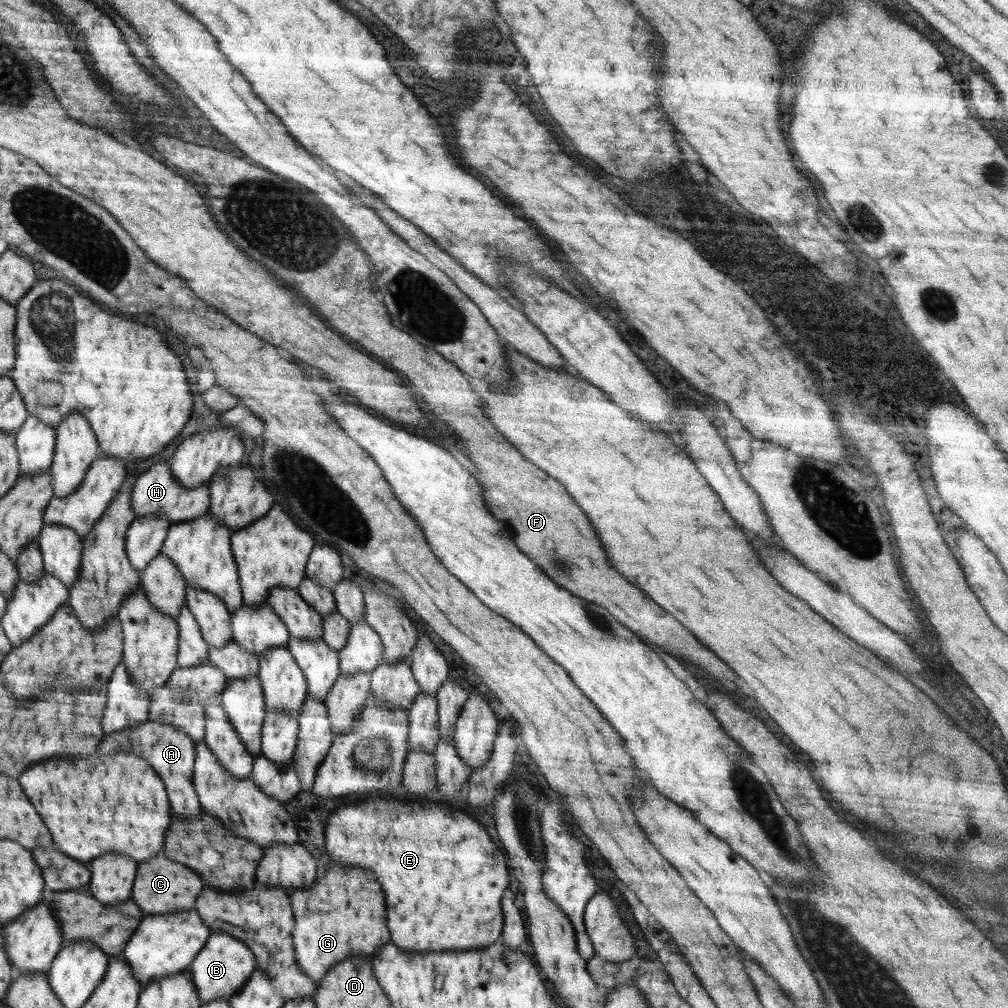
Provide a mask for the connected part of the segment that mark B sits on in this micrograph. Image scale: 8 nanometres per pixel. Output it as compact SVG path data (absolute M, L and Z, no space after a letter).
M218 926L214 928L207 945L199 955L196 955L188 969L192 972L200 998L206 1004L216 999L229 1001L231 996L238 994L243 984L251 978L257 968L257 958L252 949L248 948L244 941L226 933L224 927Z

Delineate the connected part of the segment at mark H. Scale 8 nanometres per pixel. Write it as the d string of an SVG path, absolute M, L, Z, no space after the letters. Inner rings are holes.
M156 464L137 478L133 492L131 492L131 504L136 512L136 518L150 513L164 513L170 524L181 523L198 519L210 510L210 486L206 483L200 483L194 488L185 487L174 478L169 466Z

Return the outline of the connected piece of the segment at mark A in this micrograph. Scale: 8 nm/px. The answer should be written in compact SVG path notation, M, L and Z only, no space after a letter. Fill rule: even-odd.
M145 720L140 726L134 728L123 728L116 732L111 732L103 738L104 744L96 752L108 756L118 750L132 750L150 763L150 766L161 776L164 783L171 812L180 822L186 822L188 818L196 816L202 812L199 803L199 795L194 785L194 764L196 759L196 742L188 736L187 732L177 729L174 725L155 721Z

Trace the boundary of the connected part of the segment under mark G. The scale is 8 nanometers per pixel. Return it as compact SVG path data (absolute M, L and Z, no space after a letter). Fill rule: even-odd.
M334 864L324 874L323 879L316 880L314 886L294 889L292 904L296 904L296 920L300 920L300 924L295 924L297 963L316 986L328 970L341 960L362 955L372 957L380 952L382 944L390 940L390 932L386 928L386 902L384 902L382 886L376 882L376 878L370 872L362 868L348 868L348 866L344 868L340 864Z

